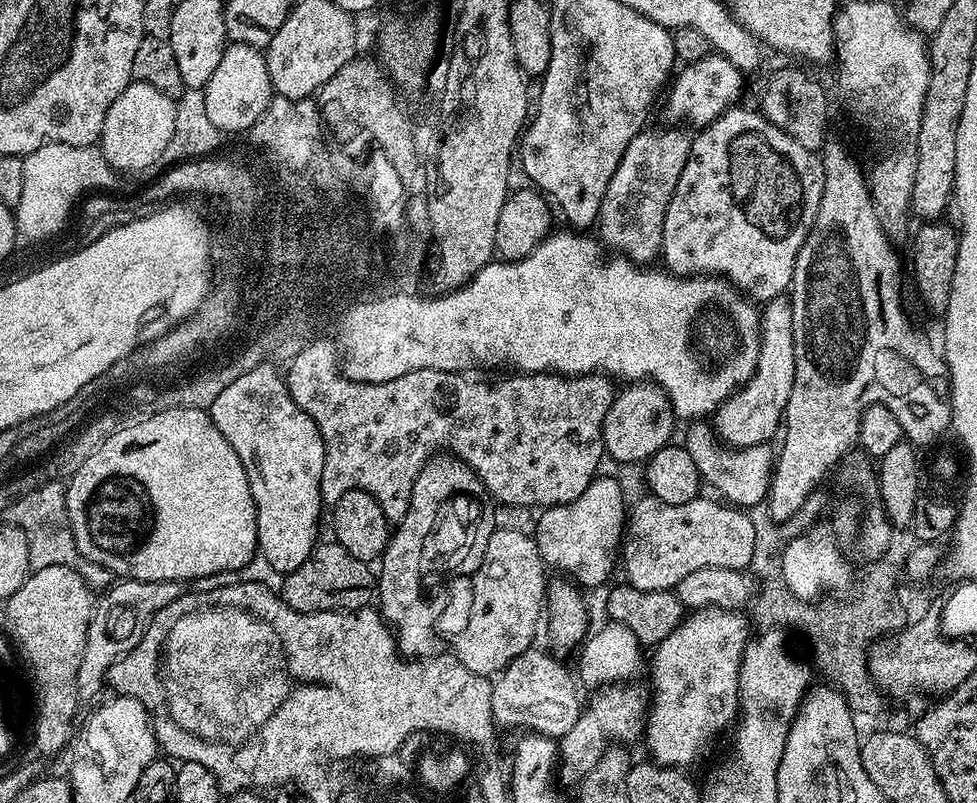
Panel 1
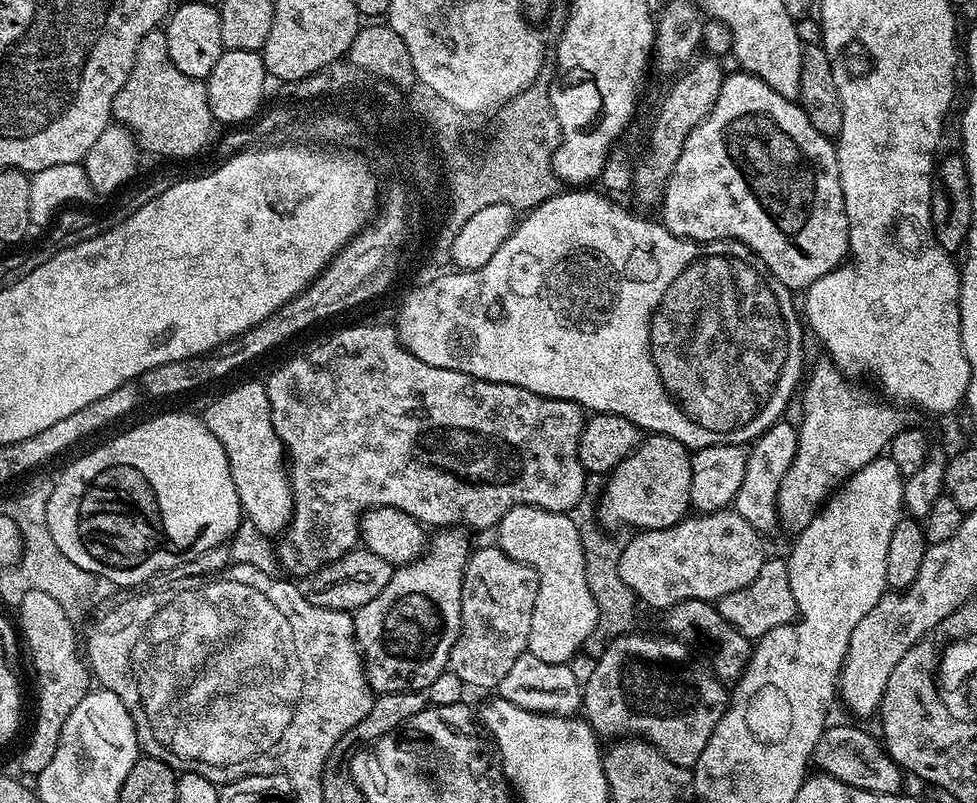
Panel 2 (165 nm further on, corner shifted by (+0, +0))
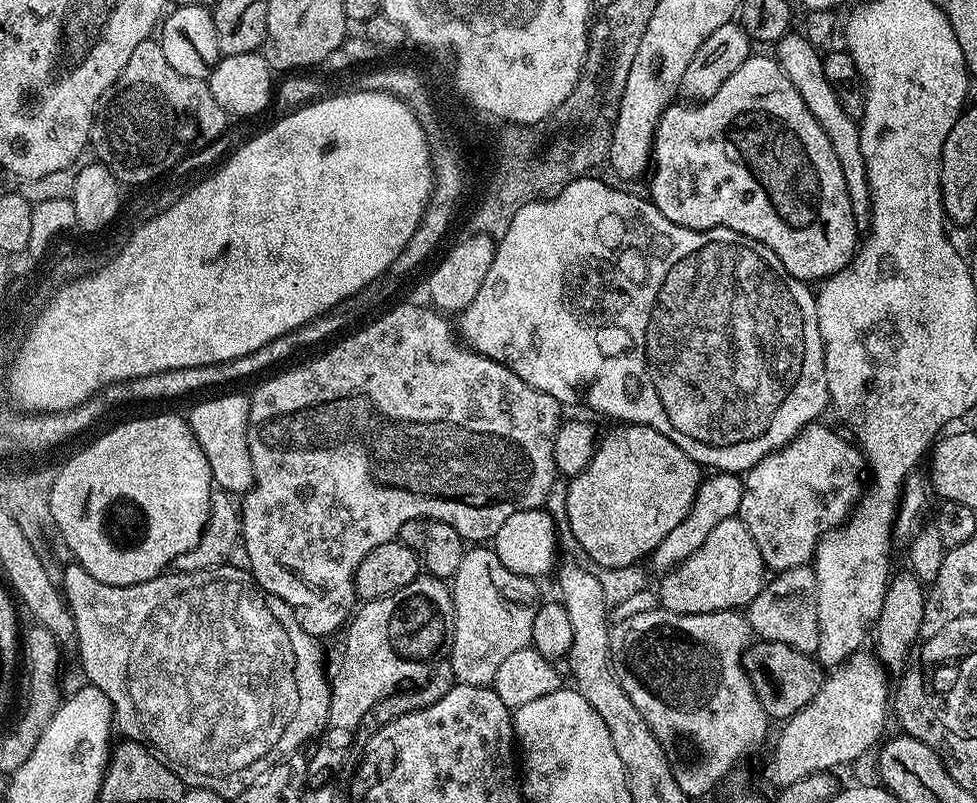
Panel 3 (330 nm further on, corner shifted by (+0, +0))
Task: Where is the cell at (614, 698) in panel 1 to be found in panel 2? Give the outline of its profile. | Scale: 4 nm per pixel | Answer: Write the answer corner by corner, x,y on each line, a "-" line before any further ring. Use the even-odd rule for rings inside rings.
633,630
612,640
603,654
595,657
592,673
582,684
582,716
592,727
597,737
635,738
653,744
670,762
686,769
693,769
698,754
706,750
714,726
728,709
729,689
703,659
694,655
693,649
674,636
643,636

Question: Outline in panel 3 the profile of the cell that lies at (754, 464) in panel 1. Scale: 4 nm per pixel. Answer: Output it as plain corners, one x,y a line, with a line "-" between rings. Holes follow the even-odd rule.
824,422
806,425
786,446
763,456
743,477
742,506
738,519
750,530
750,538
758,542
765,569
773,573
805,567
815,557
821,538
847,521
862,495
860,479
866,476
863,452
847,435
839,436

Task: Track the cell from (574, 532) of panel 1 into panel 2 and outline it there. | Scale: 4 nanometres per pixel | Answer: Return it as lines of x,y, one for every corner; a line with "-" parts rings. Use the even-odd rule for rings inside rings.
519,504
506,510
494,529
494,535
495,543
507,556
533,568
538,578
538,598
534,598
534,614
530,614
527,655
542,658
542,662
568,664
571,656
583,649
586,638
598,622
598,602
594,602
594,594
590,592
590,586
586,582
584,547
575,519
562,512
547,512
534,504

